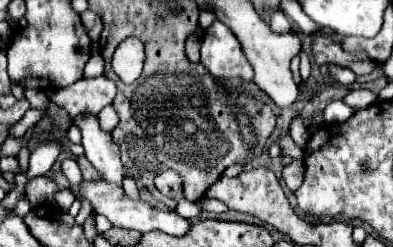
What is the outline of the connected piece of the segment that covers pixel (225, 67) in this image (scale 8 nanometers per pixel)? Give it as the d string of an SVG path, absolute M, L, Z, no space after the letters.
M213 23L205 29L201 41L201 63L217 79L253 81L253 67L247 61L239 39L223 23Z

